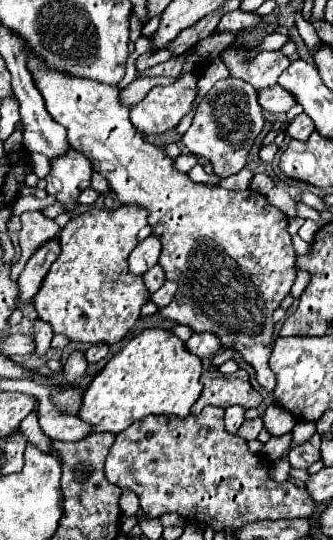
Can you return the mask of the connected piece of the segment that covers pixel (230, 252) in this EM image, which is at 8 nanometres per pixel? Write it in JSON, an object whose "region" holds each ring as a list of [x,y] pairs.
{"region":[[[30,55],[30,73],[42,91],[48,113],[56,123],[66,127],[70,145],[92,161],[92,169],[108,179],[112,191],[122,203],[138,205],[148,211],[152,235],[162,243],[158,265],[162,265],[166,279],[178,283],[174,301],[158,313],[166,319],[188,325],[194,331],[214,333],[222,347],[234,349],[248,365],[254,367],[258,383],[268,393],[272,393],[276,387],[276,375],[268,367],[268,359],[274,347],[272,313],[290,293],[290,287],[296,279],[296,251],[286,229],[288,217],[272,207],[258,191],[228,191],[222,187],[206,187],[202,183],[194,183],[186,173],[180,173],[174,167],[174,159],[170,159],[162,147],[146,143],[142,133],[134,129],[128,117],[130,109],[120,103],[120,91],[114,85],[50,71],[34,55]]]}

